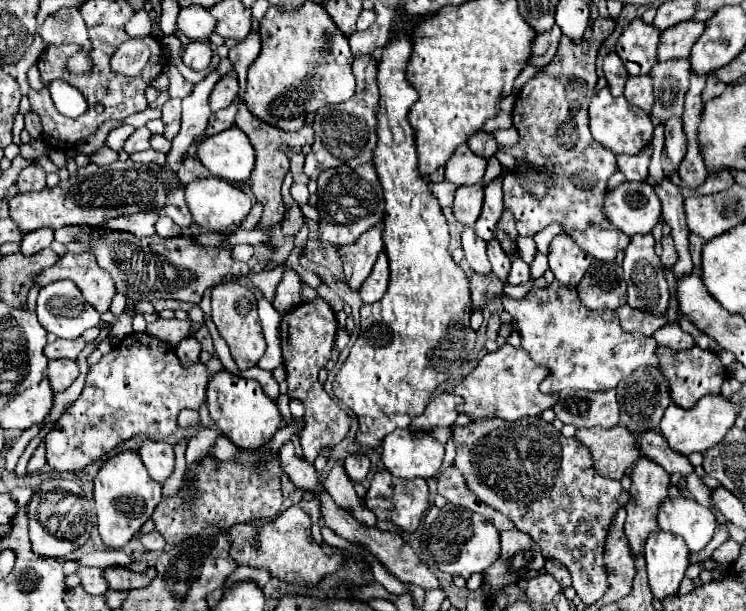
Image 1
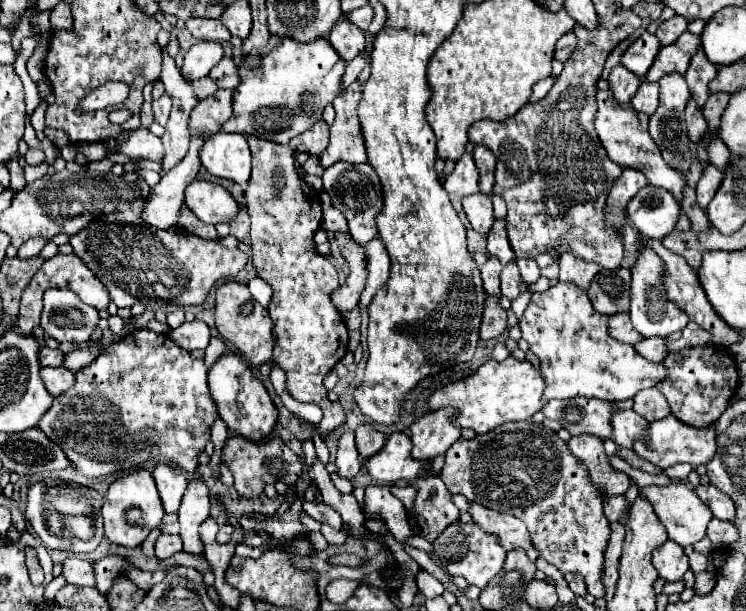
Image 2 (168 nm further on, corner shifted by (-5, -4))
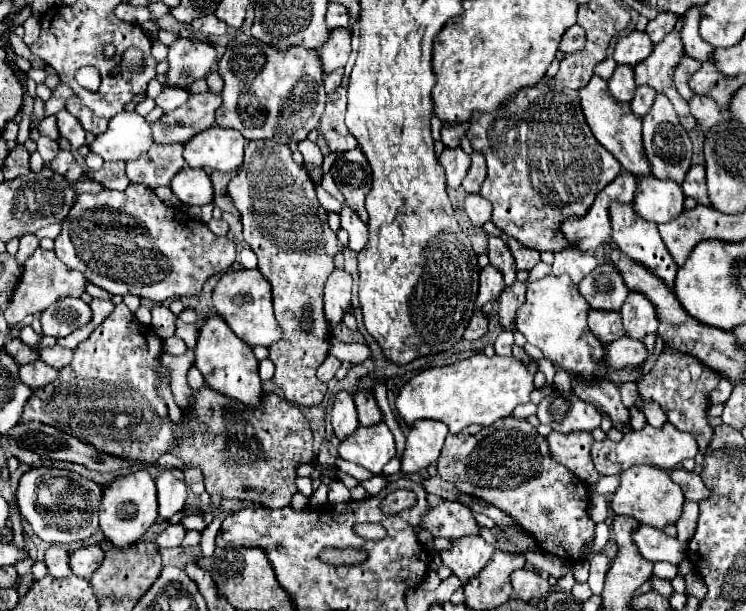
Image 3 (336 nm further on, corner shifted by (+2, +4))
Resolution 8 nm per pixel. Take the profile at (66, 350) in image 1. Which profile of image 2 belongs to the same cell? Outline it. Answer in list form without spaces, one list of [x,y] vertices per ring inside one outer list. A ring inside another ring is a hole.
[[[42,348],[40,350],[40,366],[62,366],[64,364],[64,352],[62,350],[52,350],[52,348]]]

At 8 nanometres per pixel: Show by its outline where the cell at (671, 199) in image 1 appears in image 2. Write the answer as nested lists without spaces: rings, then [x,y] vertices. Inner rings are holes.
[[[598,90],[596,100],[598,100],[598,112],[594,118],[594,126],[608,158],[620,164],[622,168],[636,168],[644,172],[652,186],[668,190],[678,200],[678,204],[682,204],[686,178],[668,162],[664,162],[664,158],[660,156],[660,148],[656,148],[656,142],[648,134],[648,116],[644,116],[642,112],[634,112],[634,108],[616,102],[610,90]]]

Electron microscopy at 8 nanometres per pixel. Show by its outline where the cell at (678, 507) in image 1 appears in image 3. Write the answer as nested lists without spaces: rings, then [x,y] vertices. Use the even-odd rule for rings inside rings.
[[[631,466],[621,472],[619,488],[611,496],[609,506],[615,514],[633,516],[641,524],[665,528],[667,524],[675,524],[679,520],[683,502],[685,502],[685,498],[683,498],[681,488],[677,488],[677,484],[673,484],[673,480],[669,480],[669,474],[665,470],[653,468],[653,466]]]

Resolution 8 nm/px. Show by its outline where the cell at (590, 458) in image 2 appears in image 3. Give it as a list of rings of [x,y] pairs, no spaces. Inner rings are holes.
[[[549,432],[545,440],[549,442],[551,458],[557,464],[563,464],[569,472],[573,472],[573,476],[589,486],[593,486],[601,478],[601,474],[595,472],[589,454],[591,444],[595,442],[591,434],[573,432],[573,436],[561,436],[561,432]]]

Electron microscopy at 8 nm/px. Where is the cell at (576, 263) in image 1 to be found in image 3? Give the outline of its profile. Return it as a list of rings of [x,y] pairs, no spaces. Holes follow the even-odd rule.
[[[565,248],[555,254],[553,274],[569,274],[571,280],[579,284],[599,264],[601,264],[601,254],[595,256],[593,252],[579,252],[577,248]]]

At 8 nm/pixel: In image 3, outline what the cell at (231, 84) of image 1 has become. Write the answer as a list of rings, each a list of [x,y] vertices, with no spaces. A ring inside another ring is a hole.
[[[211,92],[191,94],[189,100],[163,114],[151,124],[151,136],[155,144],[185,144],[195,134],[211,128],[215,124],[215,112],[221,106],[221,96]]]

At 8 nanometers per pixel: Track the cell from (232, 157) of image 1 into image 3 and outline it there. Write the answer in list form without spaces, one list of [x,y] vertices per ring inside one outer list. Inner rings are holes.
[[[213,126],[185,144],[185,162],[193,168],[235,172],[243,164],[245,138],[235,130]]]

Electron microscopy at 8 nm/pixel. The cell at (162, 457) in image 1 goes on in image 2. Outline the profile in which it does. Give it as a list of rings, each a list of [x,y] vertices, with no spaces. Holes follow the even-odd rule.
[[[158,462],[152,470],[152,476],[156,480],[162,504],[166,512],[178,512],[180,500],[186,492],[186,474],[176,474],[176,468],[166,464],[166,462]]]

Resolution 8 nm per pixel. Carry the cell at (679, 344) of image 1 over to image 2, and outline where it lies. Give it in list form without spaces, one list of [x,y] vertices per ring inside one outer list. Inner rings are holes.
[[[652,336],[642,340],[640,344],[636,344],[636,352],[640,352],[640,356],[644,356],[646,360],[652,362],[662,362],[668,356],[668,346],[666,346],[666,338],[664,336]]]

